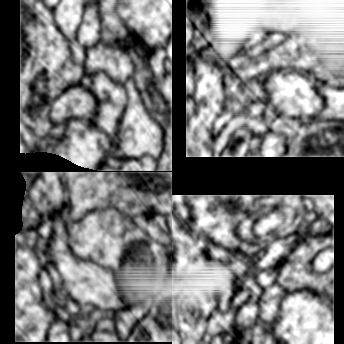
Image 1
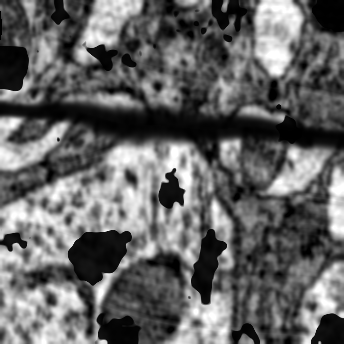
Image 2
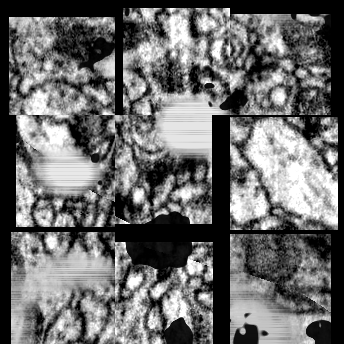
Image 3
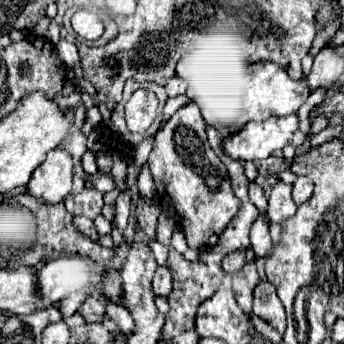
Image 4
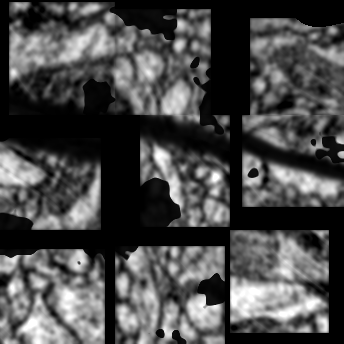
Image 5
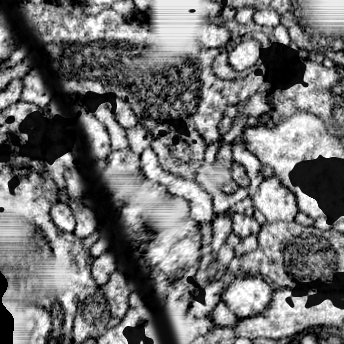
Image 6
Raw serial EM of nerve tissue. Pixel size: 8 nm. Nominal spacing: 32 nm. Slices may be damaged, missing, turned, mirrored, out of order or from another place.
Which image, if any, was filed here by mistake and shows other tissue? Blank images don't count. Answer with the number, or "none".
2

